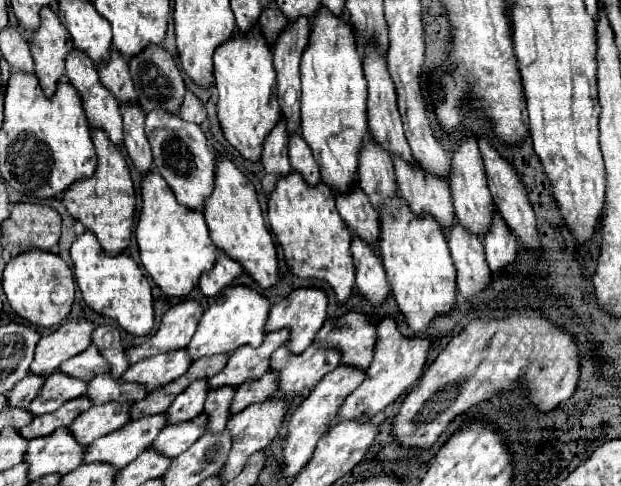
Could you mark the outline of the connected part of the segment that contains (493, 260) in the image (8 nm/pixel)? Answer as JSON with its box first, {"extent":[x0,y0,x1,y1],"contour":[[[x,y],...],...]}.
{"extent":[483,210,517,272],"contour":[[[497,210],[493,212],[491,226],[483,234],[483,246],[485,246],[489,268],[493,272],[499,272],[503,266],[511,264],[517,256],[517,238]]]}

